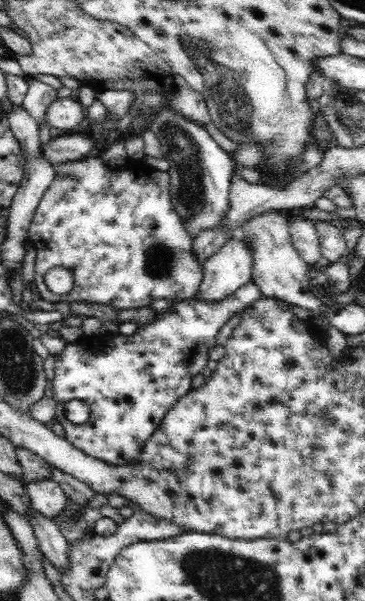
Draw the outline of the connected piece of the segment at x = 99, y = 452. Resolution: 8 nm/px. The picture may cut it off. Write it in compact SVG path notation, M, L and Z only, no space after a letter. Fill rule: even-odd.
M251 281L221 303L173 300L169 310L154 310L151 319L137 323L133 334L118 333L107 345L101 345L99 351L93 349L89 369L85 365L83 345L66 345L56 355L52 379L55 418L64 429L65 439L73 447L105 463L129 463L159 427L173 403L191 389L191 377L206 367L207 351L216 344L215 335L223 323L261 299L259 287ZM72 399L89 405L87 423L75 425L63 417L63 405Z

